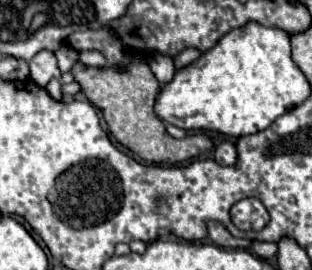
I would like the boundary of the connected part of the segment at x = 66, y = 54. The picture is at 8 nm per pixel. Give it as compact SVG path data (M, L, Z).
M64 45L64 47L60 47L60 49L56 51L56 57L58 57L58 67L60 67L60 71L66 73L66 71L70 71L72 65L78 61L78 51L72 49L72 47L68 47L68 45Z

